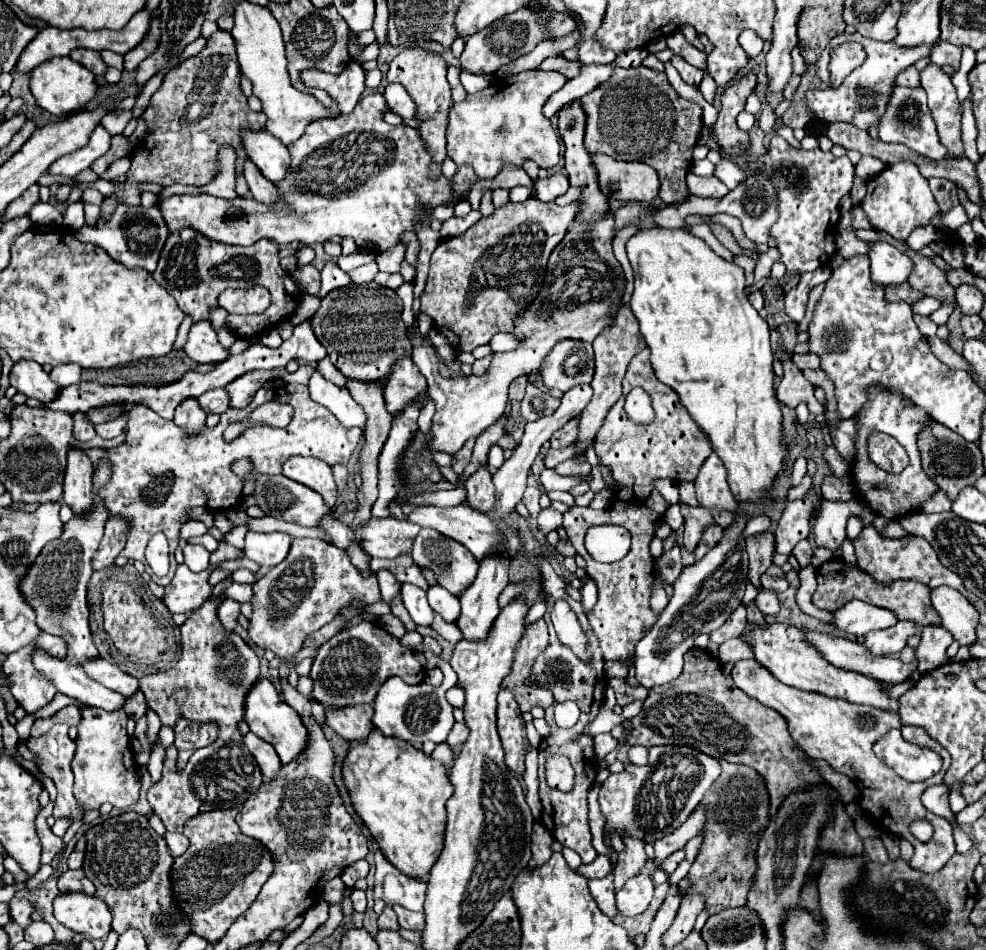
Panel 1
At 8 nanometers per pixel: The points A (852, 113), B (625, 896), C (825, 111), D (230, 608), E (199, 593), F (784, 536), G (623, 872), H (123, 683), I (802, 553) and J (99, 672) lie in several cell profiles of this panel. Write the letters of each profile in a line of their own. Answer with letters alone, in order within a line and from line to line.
A C
B
D
E
F
G
H J
I

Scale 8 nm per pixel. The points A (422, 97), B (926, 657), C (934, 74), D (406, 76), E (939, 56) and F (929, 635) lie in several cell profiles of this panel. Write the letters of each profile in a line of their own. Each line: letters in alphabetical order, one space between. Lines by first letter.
A D
B F
C
E

